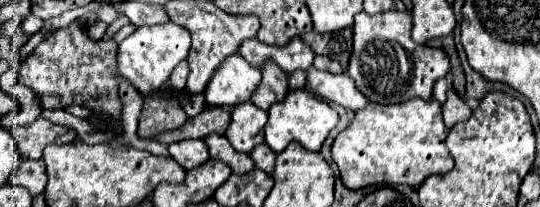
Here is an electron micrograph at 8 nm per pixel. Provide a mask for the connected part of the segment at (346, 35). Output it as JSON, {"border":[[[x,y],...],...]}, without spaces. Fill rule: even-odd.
{"border":[[[344,28],[340,32],[326,32],[326,34],[318,34],[312,30],[312,32],[306,32],[302,36],[302,40],[316,54],[338,60],[342,64],[342,68],[346,70],[350,54],[352,54],[352,28]]]}

